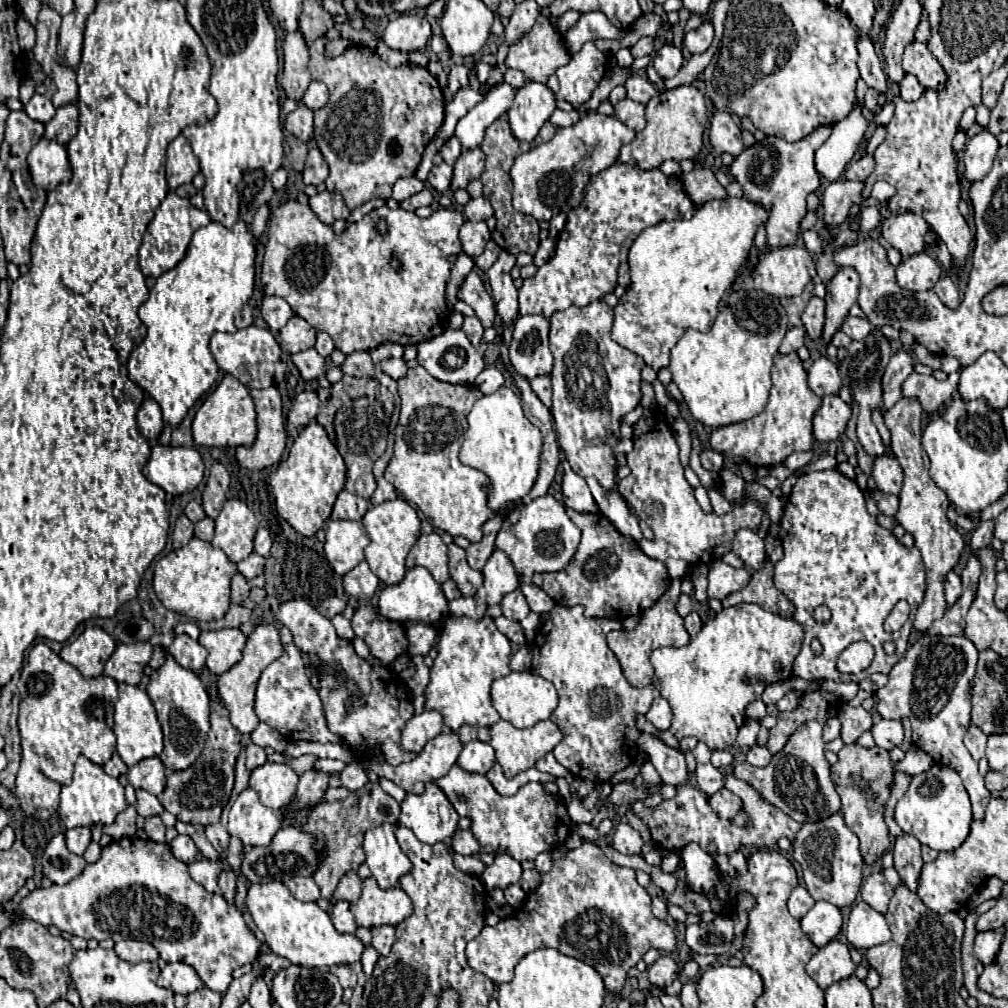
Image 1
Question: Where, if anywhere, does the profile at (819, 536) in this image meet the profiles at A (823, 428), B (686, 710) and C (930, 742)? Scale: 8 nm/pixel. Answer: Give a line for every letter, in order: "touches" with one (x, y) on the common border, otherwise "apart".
A: apart
B: touches (801, 643)
C: touches (899, 659)

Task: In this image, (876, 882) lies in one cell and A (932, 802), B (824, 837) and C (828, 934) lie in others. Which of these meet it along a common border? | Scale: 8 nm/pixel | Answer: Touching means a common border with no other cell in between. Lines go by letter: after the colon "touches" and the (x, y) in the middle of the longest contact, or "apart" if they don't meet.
A: apart
B: touches (859, 887)
C: apart

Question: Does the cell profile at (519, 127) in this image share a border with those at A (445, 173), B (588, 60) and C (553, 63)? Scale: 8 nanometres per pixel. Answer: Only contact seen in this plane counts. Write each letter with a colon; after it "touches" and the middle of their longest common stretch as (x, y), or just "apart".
A: apart
B: touches (551, 92)
C: touches (537, 82)

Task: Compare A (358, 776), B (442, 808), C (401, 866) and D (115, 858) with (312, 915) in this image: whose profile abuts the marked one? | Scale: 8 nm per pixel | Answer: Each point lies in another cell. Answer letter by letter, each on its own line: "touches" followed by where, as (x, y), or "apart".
A: apart
B: apart
C: apart
D: touches (258, 933)

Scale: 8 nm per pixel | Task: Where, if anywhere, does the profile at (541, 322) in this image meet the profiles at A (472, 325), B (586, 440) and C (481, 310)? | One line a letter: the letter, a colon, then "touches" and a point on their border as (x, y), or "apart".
A: apart
B: touches (549, 346)
C: apart

